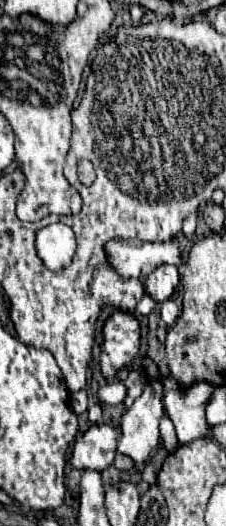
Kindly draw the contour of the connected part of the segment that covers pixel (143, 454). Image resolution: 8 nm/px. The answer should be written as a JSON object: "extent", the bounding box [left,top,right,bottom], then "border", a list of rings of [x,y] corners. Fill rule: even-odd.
{"extent":[118,379,162,463],"border":[[[148,379],[142,395],[120,417],[122,437],[118,453],[128,455],[134,463],[148,461],[160,441],[158,423],[162,415],[162,383],[158,379]]]}

